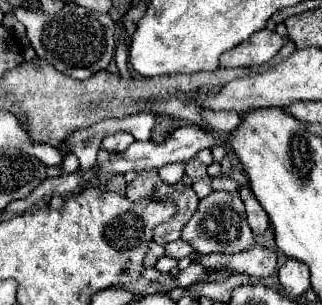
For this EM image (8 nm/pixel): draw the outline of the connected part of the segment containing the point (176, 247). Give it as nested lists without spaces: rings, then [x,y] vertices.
[[[174,240],[174,242],[168,242],[168,244],[164,244],[164,250],[166,250],[166,256],[170,256],[170,258],[176,258],[176,260],[180,260],[180,258],[198,258],[196,254],[194,254],[194,250],[184,242],[184,240]]]

